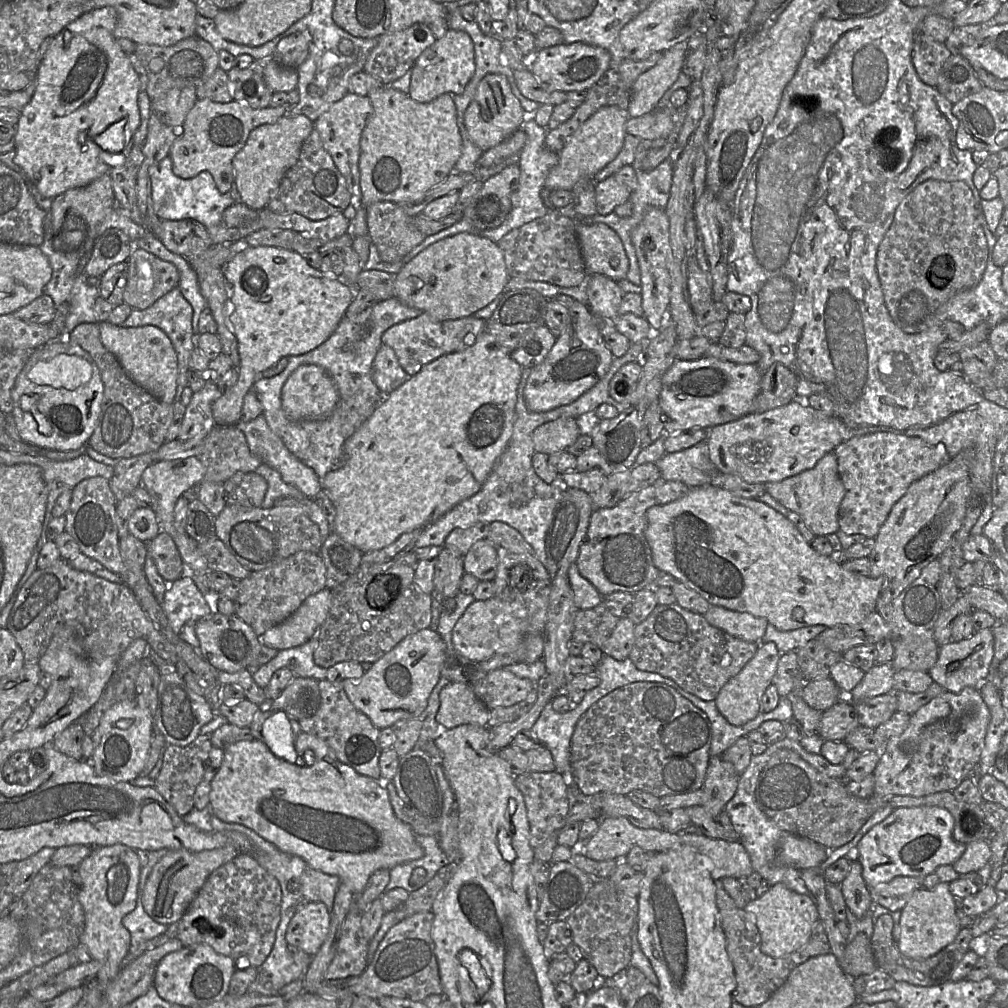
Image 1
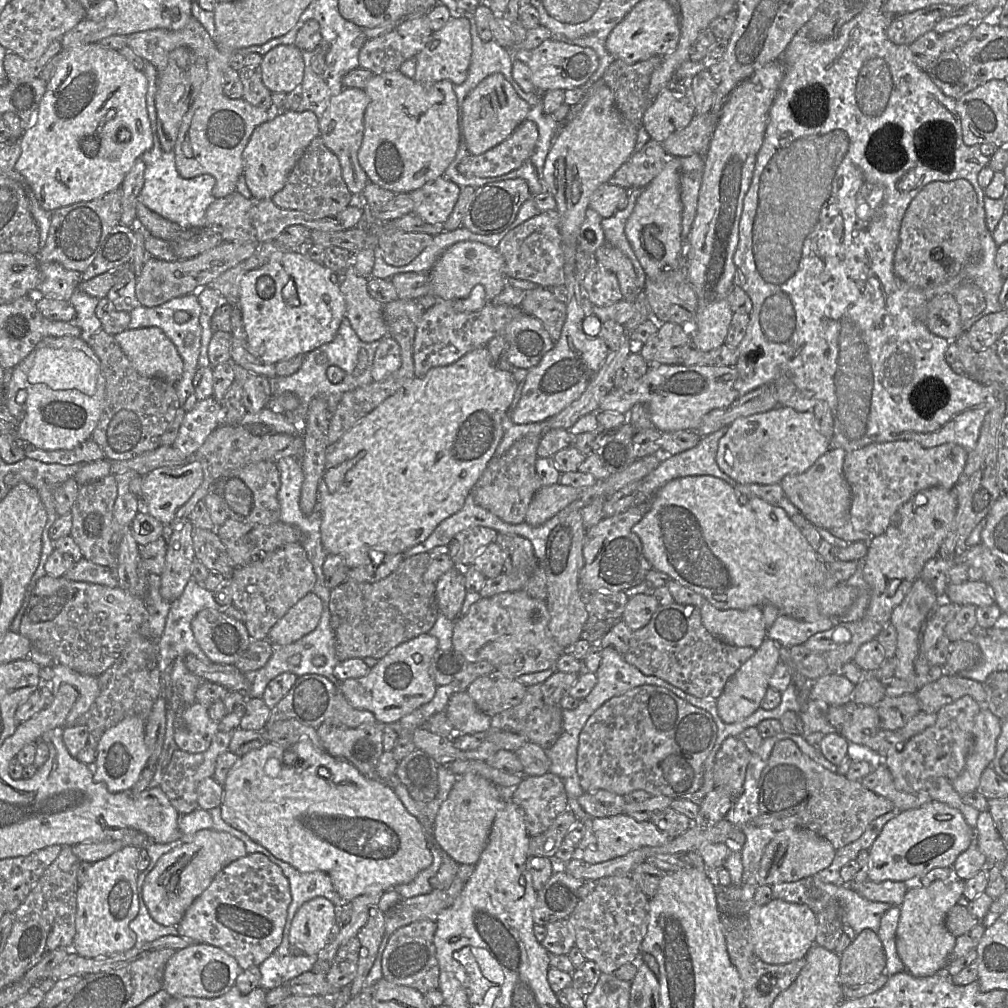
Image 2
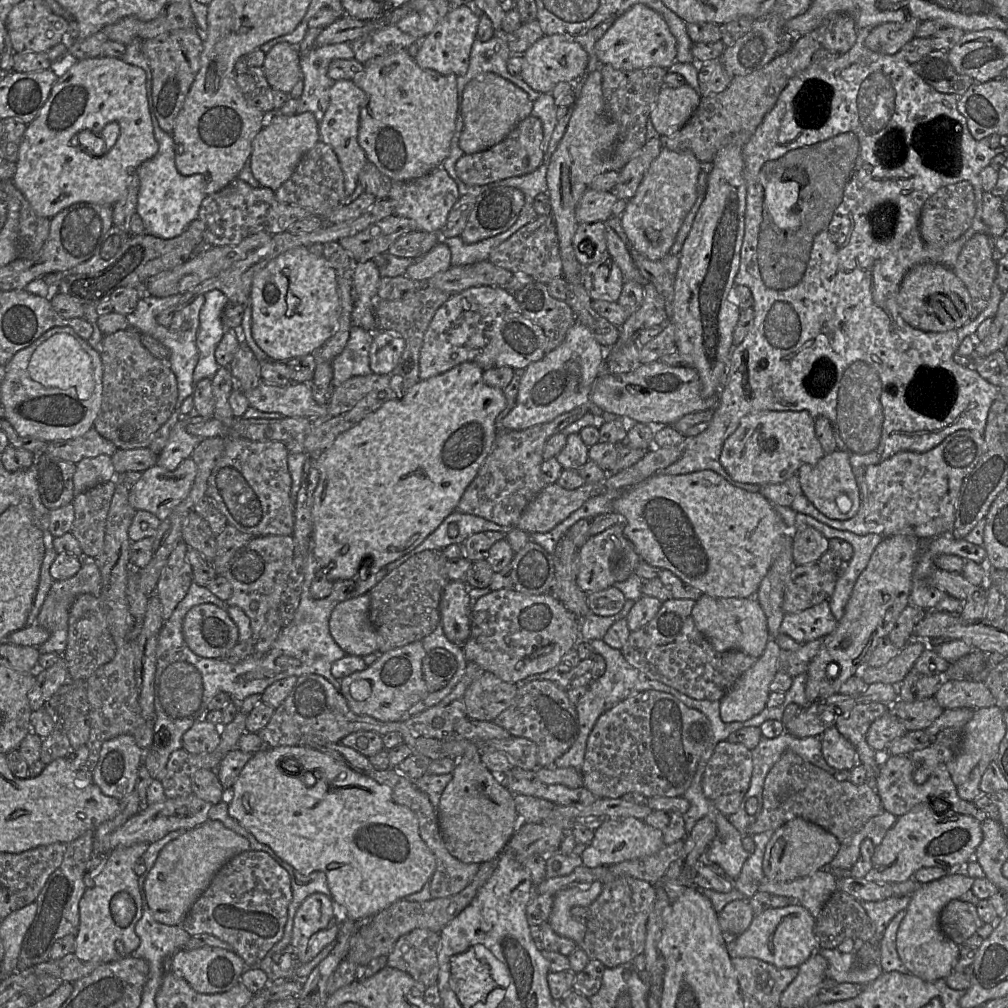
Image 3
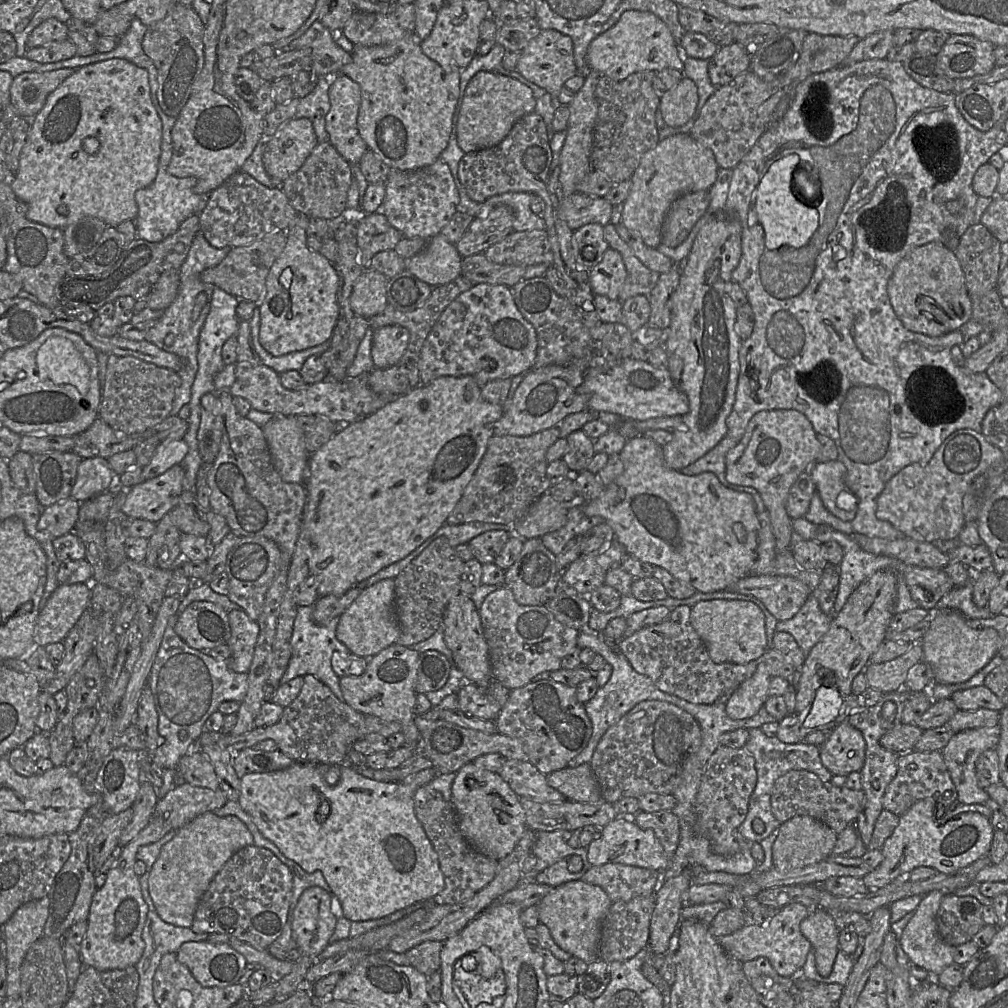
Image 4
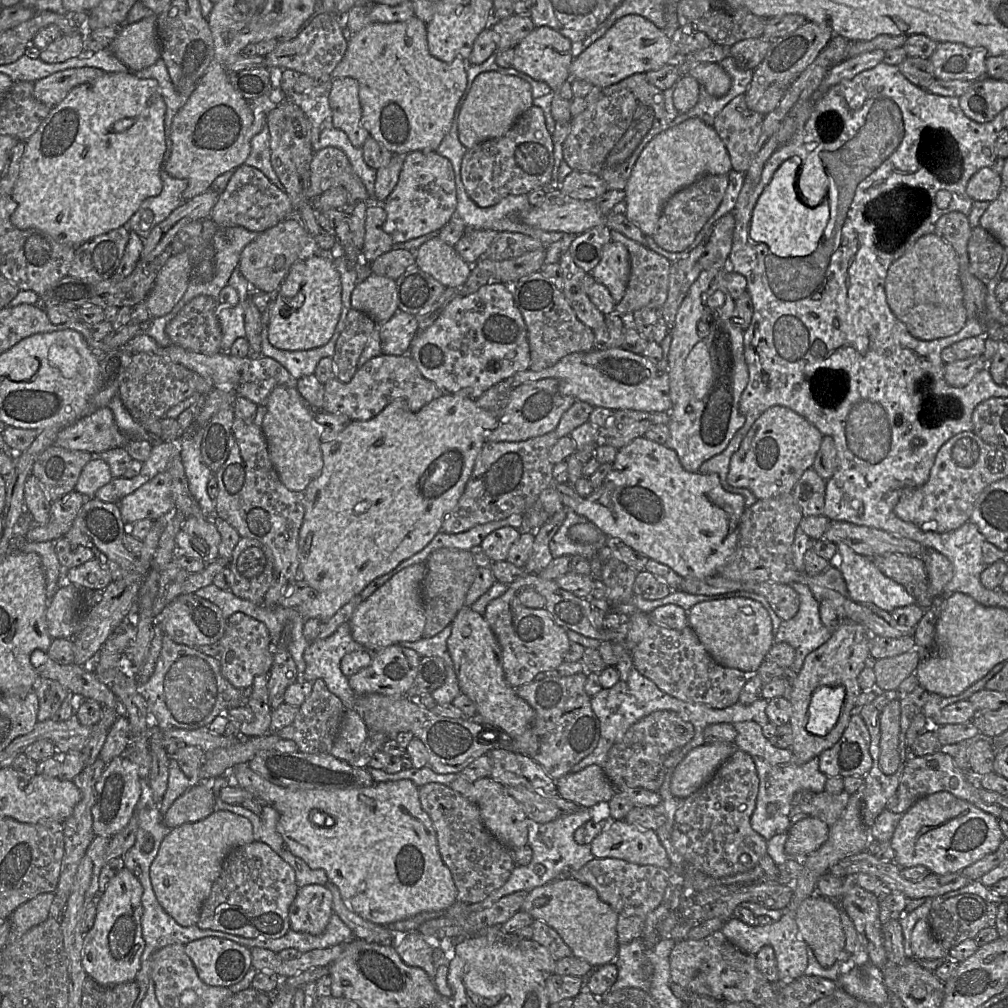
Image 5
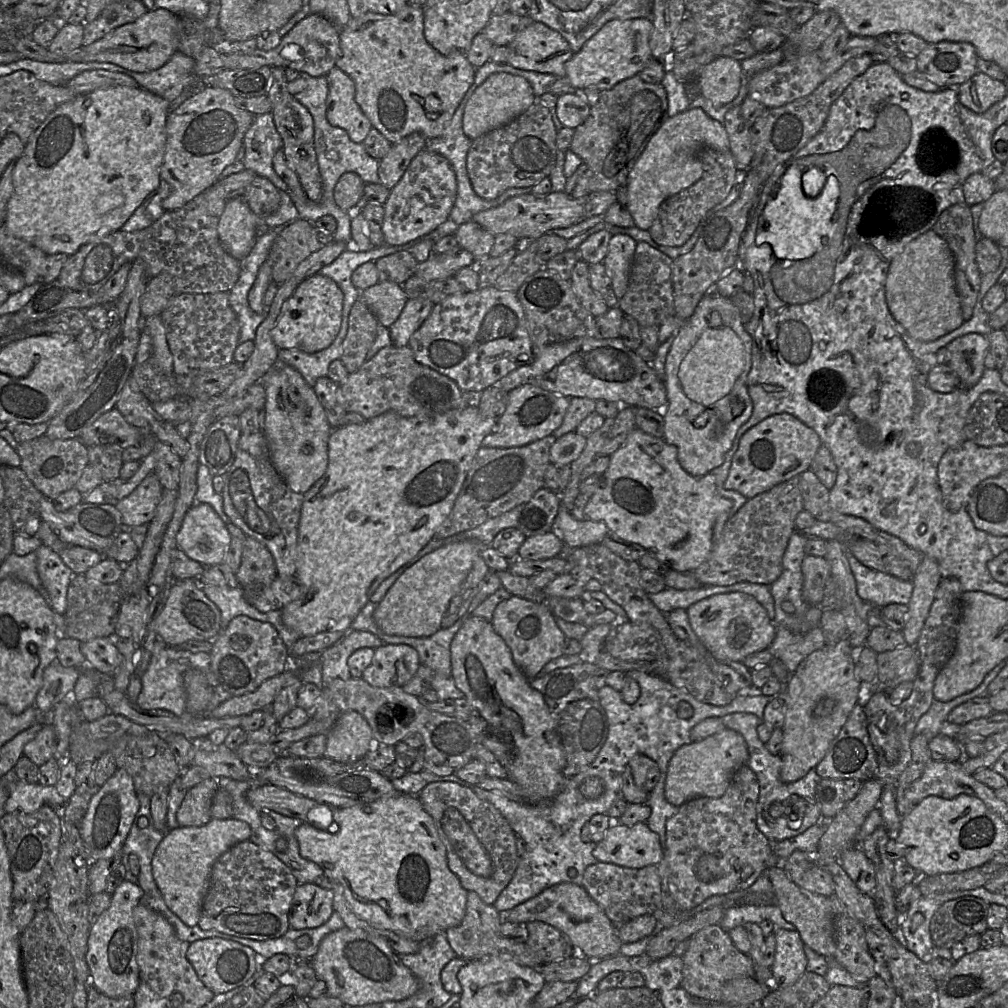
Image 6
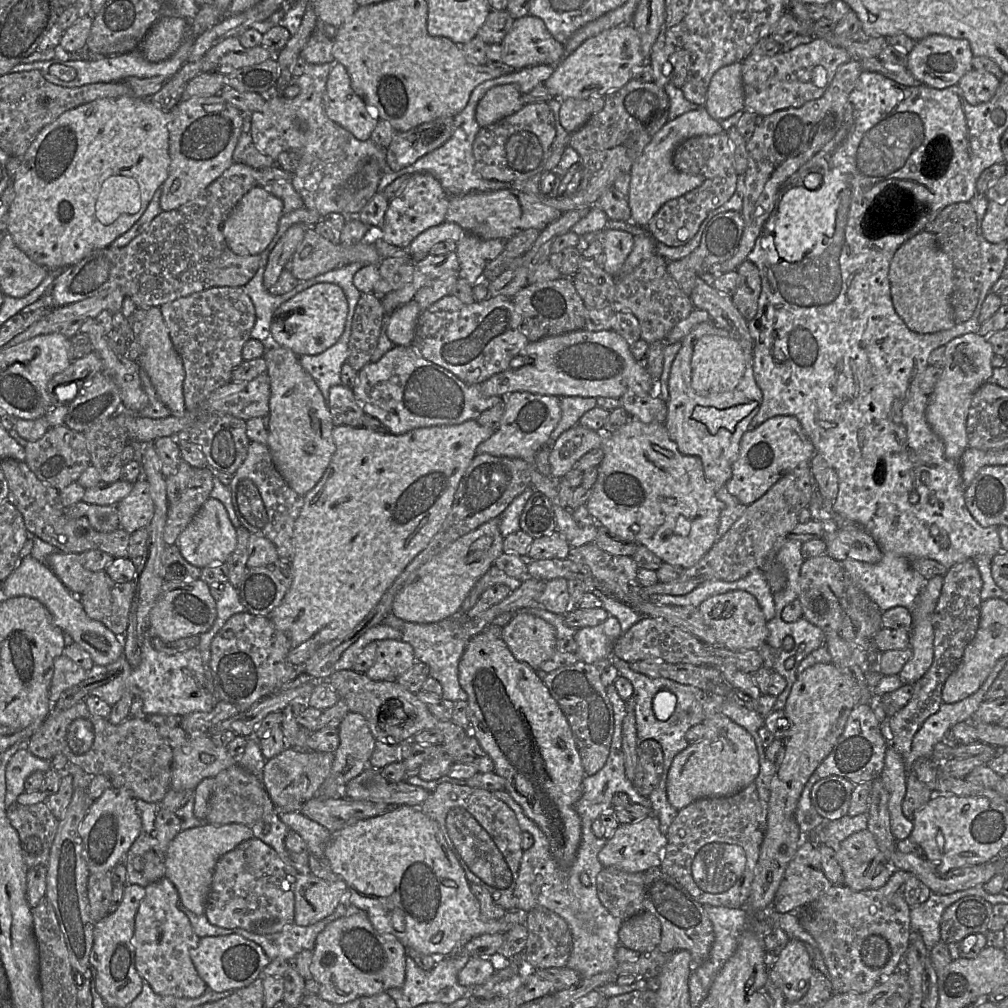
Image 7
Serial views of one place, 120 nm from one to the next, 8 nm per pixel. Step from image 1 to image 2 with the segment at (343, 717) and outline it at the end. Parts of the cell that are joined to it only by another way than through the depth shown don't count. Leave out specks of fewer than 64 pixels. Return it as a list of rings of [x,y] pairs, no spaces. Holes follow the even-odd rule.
[[[322,724],[316,729],[325,751],[337,759],[354,765],[363,775],[376,771],[383,754],[385,724],[362,724],[357,728],[341,728]]]

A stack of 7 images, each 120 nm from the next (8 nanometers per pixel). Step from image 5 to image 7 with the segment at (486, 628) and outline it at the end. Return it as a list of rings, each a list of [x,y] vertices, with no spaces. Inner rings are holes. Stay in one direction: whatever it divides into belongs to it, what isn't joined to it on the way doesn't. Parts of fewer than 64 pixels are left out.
[[[483,631],[469,639],[458,666],[459,683],[468,695],[468,718],[470,720],[469,732],[475,736],[481,748],[491,757],[494,762],[494,772],[505,780],[505,790],[522,807],[525,815],[534,821],[548,838],[553,858],[562,868],[570,868],[573,864],[578,847],[581,842],[581,818],[575,810],[575,805],[583,794],[582,782],[586,776],[575,739],[569,722],[561,710],[557,701],[552,697],[537,671],[527,663],[518,661],[510,651],[507,644],[487,631]]]

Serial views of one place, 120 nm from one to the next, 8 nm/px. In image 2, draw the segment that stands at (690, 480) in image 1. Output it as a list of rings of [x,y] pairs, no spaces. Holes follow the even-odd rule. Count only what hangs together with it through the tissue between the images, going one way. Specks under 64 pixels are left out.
[[[723,427],[709,435],[702,437],[699,442],[692,448],[673,455],[663,455],[659,466],[654,469],[649,475],[641,480],[639,490],[637,493],[637,502],[649,502],[655,493],[671,480],[693,475],[710,475],[719,478],[733,488],[737,485],[734,479],[725,474],[716,463],[716,454],[719,440],[725,434],[727,427]]]

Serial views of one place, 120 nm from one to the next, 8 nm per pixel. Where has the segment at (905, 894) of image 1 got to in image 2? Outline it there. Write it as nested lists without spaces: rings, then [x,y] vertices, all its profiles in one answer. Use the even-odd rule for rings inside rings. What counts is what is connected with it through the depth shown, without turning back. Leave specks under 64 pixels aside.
[[[866,880],[861,884],[849,886],[870,901],[889,903],[898,907],[909,889],[905,882],[892,880],[885,880],[880,883]]]

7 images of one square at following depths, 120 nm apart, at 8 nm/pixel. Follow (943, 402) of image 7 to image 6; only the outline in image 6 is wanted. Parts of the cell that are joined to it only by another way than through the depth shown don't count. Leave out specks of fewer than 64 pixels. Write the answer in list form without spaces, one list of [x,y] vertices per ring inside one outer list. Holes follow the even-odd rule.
[[[968,333],[950,342],[947,346],[951,354],[948,365],[960,379],[960,387],[970,388],[977,384],[985,370],[985,355],[989,350],[986,335]]]

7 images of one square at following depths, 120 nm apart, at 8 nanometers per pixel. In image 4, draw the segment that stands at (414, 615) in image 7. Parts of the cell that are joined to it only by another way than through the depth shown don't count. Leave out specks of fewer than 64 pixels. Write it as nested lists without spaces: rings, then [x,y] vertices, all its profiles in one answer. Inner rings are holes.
[[[392,578],[381,580],[364,589],[358,598],[340,615],[336,637],[352,654],[370,659],[396,643],[400,626],[394,612],[395,582]]]

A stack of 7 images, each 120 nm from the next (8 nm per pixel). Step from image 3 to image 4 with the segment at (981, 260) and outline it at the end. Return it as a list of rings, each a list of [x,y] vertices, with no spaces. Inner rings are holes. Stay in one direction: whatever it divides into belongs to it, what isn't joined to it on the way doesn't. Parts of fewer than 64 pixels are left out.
[[[981,223],[972,224],[954,250],[970,297],[996,289],[1000,275],[1001,242]]]

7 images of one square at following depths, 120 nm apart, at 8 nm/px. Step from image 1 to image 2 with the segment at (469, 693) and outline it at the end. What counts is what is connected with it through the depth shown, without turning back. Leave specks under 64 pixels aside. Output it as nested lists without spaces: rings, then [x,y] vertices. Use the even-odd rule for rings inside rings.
[[[467,691],[455,692],[445,712],[456,734],[485,734],[491,728],[491,717],[480,711]]]

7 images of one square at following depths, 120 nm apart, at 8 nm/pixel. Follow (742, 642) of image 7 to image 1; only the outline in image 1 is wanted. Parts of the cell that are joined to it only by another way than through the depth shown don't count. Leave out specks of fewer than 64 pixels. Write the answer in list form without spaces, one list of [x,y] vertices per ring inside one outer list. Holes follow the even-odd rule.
[[[711,605],[703,617],[711,626],[731,636],[759,644],[768,626],[768,621],[765,618],[755,617],[749,613],[731,611],[720,606]]]

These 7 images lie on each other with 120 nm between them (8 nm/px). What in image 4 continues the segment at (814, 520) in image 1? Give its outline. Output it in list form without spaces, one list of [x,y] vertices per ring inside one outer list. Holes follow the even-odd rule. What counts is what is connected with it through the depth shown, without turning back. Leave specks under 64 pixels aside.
[[[838,459],[817,461],[808,472],[825,508],[837,518],[851,521],[857,512],[857,498],[845,485],[845,465]]]

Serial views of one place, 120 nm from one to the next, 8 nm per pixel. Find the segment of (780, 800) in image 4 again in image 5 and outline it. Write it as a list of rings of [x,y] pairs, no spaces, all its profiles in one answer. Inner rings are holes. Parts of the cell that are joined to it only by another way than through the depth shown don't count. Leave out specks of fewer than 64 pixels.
[[[802,790],[791,801],[789,819],[791,824],[805,817],[816,817],[831,827],[846,809],[850,794],[841,791],[831,794],[825,790],[819,793]]]

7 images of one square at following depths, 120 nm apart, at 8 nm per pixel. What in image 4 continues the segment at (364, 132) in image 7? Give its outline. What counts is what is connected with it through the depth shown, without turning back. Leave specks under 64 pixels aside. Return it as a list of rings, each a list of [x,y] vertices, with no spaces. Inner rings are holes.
[[[344,74],[331,80],[329,89],[330,110],[326,115],[325,128],[330,142],[350,164],[359,164],[368,150],[359,134],[358,114],[362,92],[357,82]]]

